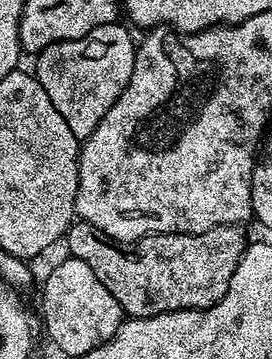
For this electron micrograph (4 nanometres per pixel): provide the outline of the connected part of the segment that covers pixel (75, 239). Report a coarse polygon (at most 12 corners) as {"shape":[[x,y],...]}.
{"shape":[[75,219],[64,245],[127,317],[211,308],[248,239],[236,224],[129,246]]}

